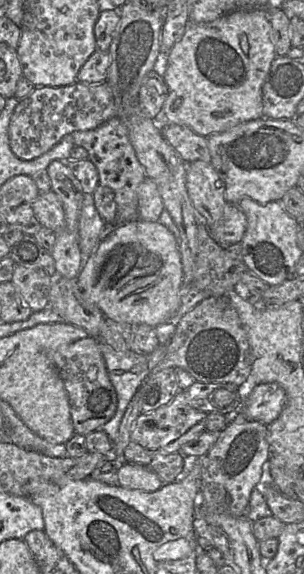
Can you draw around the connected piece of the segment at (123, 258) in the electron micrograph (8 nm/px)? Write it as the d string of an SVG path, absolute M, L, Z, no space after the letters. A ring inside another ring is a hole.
M137 218L110 230L97 249L86 258L77 277L82 293L107 317L133 326L145 324L156 327L175 320L180 306L183 269L178 241L174 234L159 221Z

